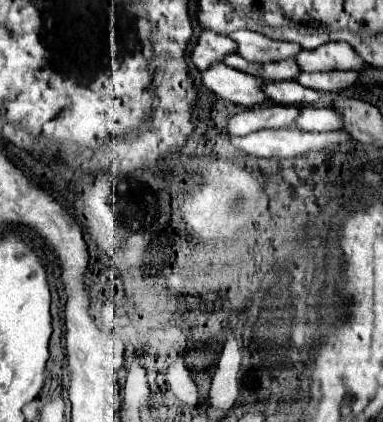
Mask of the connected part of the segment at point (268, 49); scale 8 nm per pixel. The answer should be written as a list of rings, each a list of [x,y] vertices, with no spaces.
[[[236,31],[230,35],[238,43],[238,53],[248,61],[284,61],[294,59],[302,47],[288,41],[272,41],[254,31]]]

